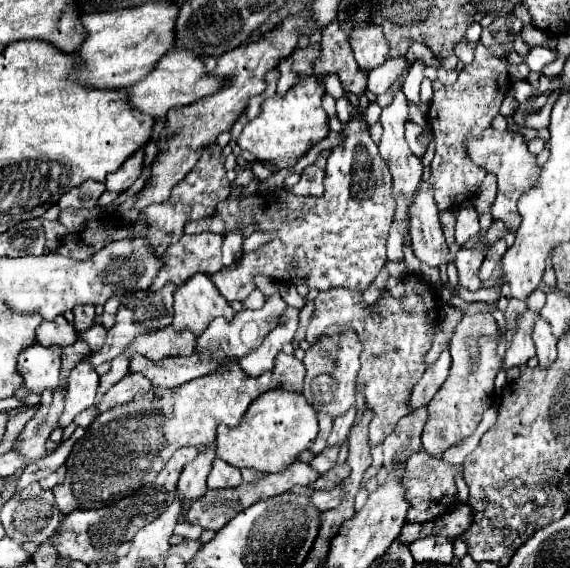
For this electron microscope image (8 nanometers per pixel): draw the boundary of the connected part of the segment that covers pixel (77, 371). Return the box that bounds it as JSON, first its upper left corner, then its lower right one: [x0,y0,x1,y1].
[59,363,99,427]

